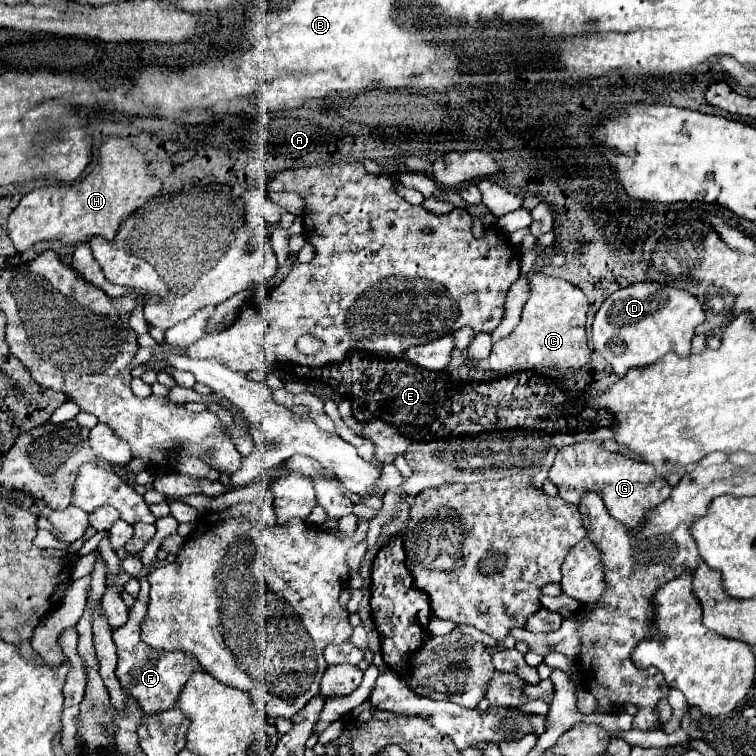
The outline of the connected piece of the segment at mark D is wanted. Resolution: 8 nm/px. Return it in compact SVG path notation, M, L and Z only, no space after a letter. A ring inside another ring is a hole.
M640 281L614 291L598 309L592 325L594 349L612 365L618 377L632 367L654 365L668 351L690 355L694 329L704 323L704 309L688 291L656 281Z

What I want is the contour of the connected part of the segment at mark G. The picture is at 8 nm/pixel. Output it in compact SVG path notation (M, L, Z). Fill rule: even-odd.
M582 441L558 449L556 461L550 469L550 481L561 492L561 498L572 505L578 505L582 493L586 491L600 493L600 497L604 497L608 513L628 529L640 527L648 511L668 499L672 491L672 487L668 489L668 483L664 479L658 479L654 475L652 465L638 463L626 455L612 453L604 449L604 445L598 441Z

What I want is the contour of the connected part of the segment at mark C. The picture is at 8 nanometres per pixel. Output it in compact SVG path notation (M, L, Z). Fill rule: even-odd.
M534 273L528 277L530 297L522 309L522 321L504 339L492 345L488 357L492 357L494 369L504 369L508 373L516 371L538 371L546 367L558 369L580 369L590 357L586 343L586 295L564 279L556 279L544 273Z

